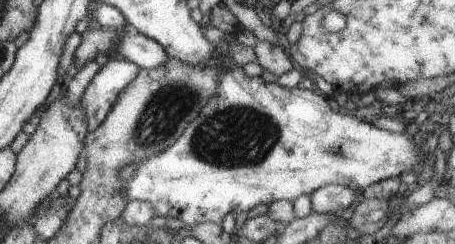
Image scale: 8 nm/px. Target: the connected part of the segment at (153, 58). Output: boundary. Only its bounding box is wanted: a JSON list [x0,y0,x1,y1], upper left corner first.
[117,30,169,69]

